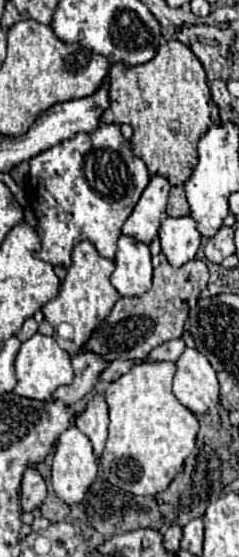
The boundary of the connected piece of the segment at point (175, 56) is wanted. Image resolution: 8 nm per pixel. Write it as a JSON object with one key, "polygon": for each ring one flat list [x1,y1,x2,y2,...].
{"polygon":[[168,41,158,47,152,61,136,67,110,67,108,73,110,107,102,113,100,123,128,123,134,131,132,151,146,163,150,177,166,177,170,181,170,199,166,213,170,217,188,215,184,179,198,163,196,145,210,127,212,97,206,83,206,73,196,55,180,43]]}

